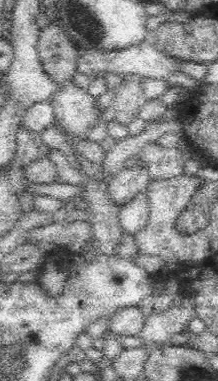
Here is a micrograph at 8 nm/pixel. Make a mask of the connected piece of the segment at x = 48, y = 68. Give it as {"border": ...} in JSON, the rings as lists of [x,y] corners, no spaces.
{"border":[[[56,22],[39,31],[35,47],[46,77],[54,83],[73,81],[77,66],[77,48],[69,42],[63,27]]]}

